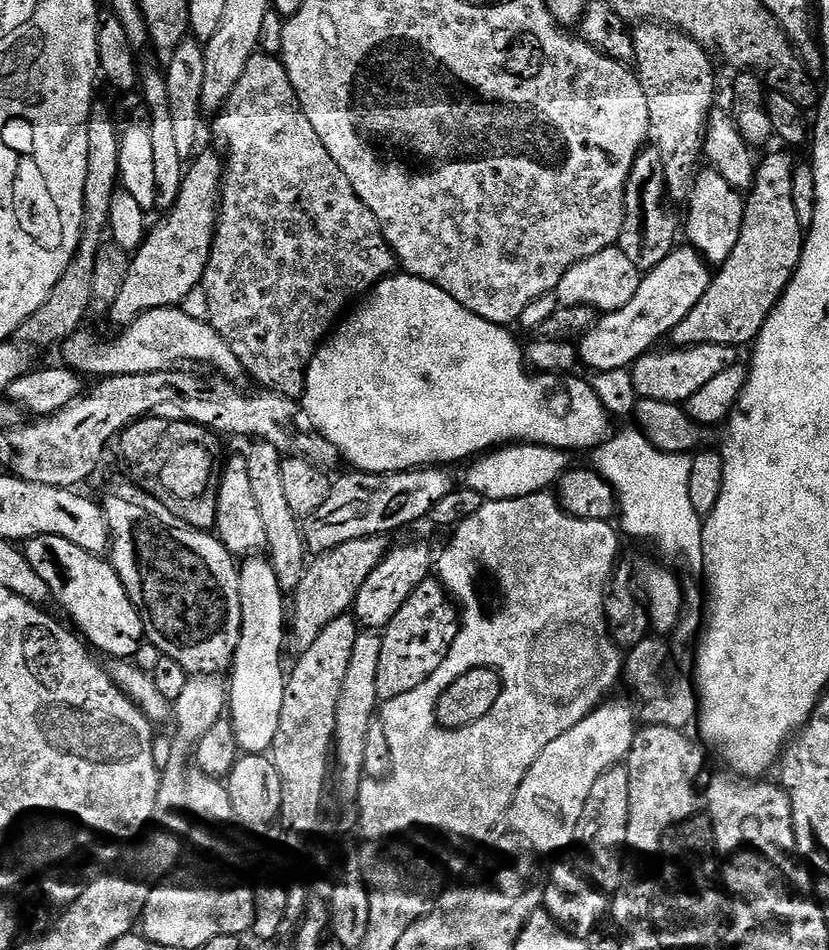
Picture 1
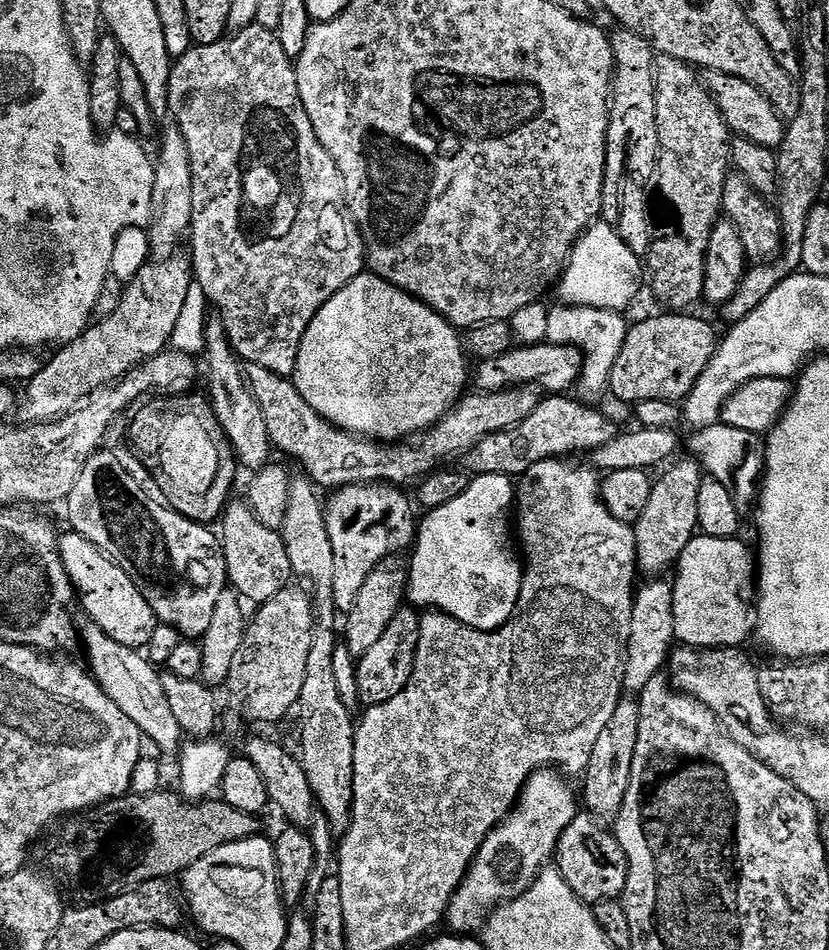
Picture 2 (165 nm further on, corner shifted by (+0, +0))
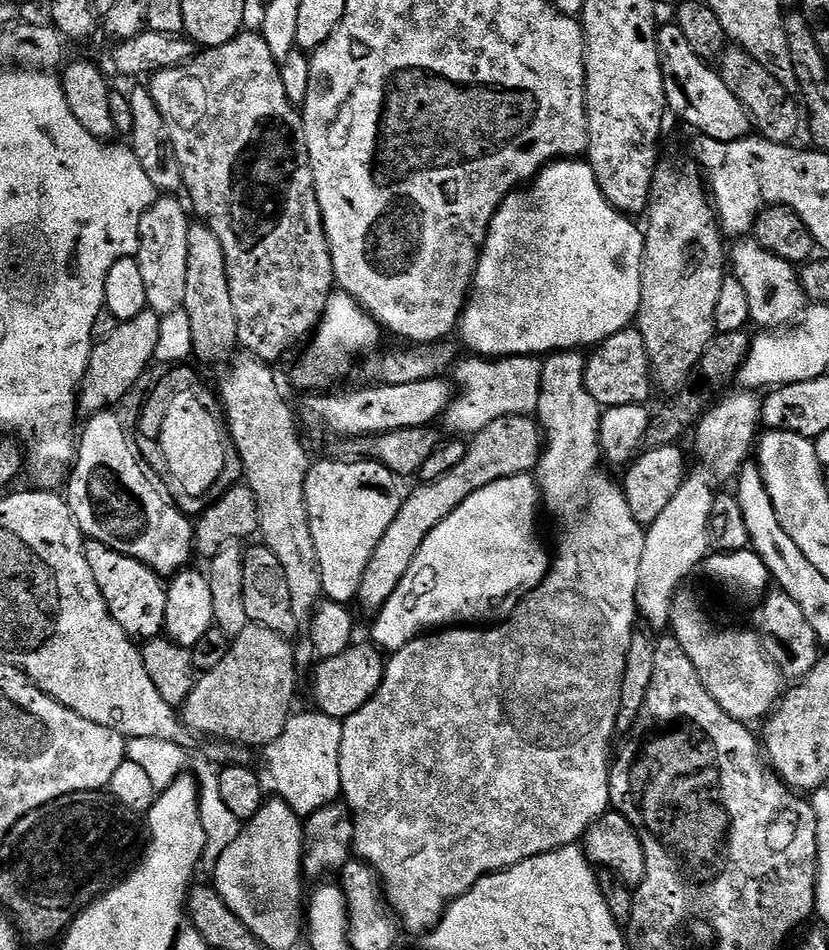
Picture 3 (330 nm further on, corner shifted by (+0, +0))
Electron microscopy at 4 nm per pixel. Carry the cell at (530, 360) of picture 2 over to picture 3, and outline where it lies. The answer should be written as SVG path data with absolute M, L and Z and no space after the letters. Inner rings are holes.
M448 378L402 382L398 386L381 384L364 387L368 388L360 388L357 392L336 392L333 396L305 395L300 408L298 404L303 423L305 420L306 423L313 424L316 428L325 428L336 436L371 438L407 428L427 428L434 424L434 420L441 419L454 397L454 384Z

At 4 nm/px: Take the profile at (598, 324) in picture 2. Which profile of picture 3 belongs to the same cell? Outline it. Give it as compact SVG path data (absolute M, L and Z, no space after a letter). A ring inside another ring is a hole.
M576 350L554 352L543 363L541 394L534 416L546 439L540 453L540 461L534 469L534 479L540 490L543 507L560 523L556 552L554 548L554 555L551 557L548 573L544 575L544 581L527 593L515 605L516 609L513 607L507 613L508 621L506 616L503 622L495 626L448 626L443 630L432 630L417 636L406 646L391 653L384 670L384 681L381 682L374 699L366 702L362 710L343 721L341 793L343 803L352 813L354 822L352 846L355 855L379 874L384 898L388 901L389 908L395 912L405 933L423 934L432 931L436 923L443 918L449 904L469 892L483 876L489 876L492 872L505 872L518 862L529 860L538 854L556 852L571 844L580 844L589 826L609 811L612 803L608 781L608 747L612 744L612 735L617 735L618 732L616 719L620 713L622 674L626 674L626 650L630 650L630 642L637 627L635 624L638 624L636 591L638 570L642 567L646 528L636 521L634 514L630 514L623 487L617 481L615 484L600 469L602 409L598 402L594 402L590 390L586 390L585 357Z

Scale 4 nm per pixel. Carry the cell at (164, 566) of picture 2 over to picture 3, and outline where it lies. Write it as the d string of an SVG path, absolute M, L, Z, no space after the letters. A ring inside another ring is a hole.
M105 410L98 412L87 417L88 425L84 428L84 433L80 436L80 444L78 440L78 447L74 452L74 463L71 465L72 477L68 480L68 492L66 491L66 499L70 510L74 514L74 518L78 522L81 532L84 533L85 537L90 540L97 540L102 542L106 546L110 546L110 550L118 550L118 554L126 554L130 558L134 558L138 562L142 562L150 570L154 570L162 578L171 578L176 575L181 569L187 569L190 562L188 559L194 556L194 524L190 519L187 520L185 513L181 509L177 508L171 500L168 499L167 495L154 483L153 477L146 471L135 447L133 441L128 440L128 436L124 433L124 424L116 417L117 413L112 410Z

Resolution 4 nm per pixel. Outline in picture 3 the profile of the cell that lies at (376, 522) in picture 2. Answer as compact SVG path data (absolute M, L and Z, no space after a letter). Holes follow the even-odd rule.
M320 460L311 465L304 483L306 514L310 522L310 538L314 538L314 550L318 552L318 570L322 570L322 590L327 599L339 604L351 605L360 595L362 574L382 542L382 534L390 527L390 522L398 518L402 503L401 481L396 473L379 460Z

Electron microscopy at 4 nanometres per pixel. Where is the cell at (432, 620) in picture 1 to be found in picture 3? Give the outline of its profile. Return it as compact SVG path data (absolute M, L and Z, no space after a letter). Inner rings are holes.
M368 642L353 643L352 647L347 648L342 654L329 660L320 660L311 673L313 674L312 696L316 699L315 707L324 716L341 722L347 720L355 712L362 710L366 702L374 699L381 682L384 681L385 667L386 660L381 649Z

